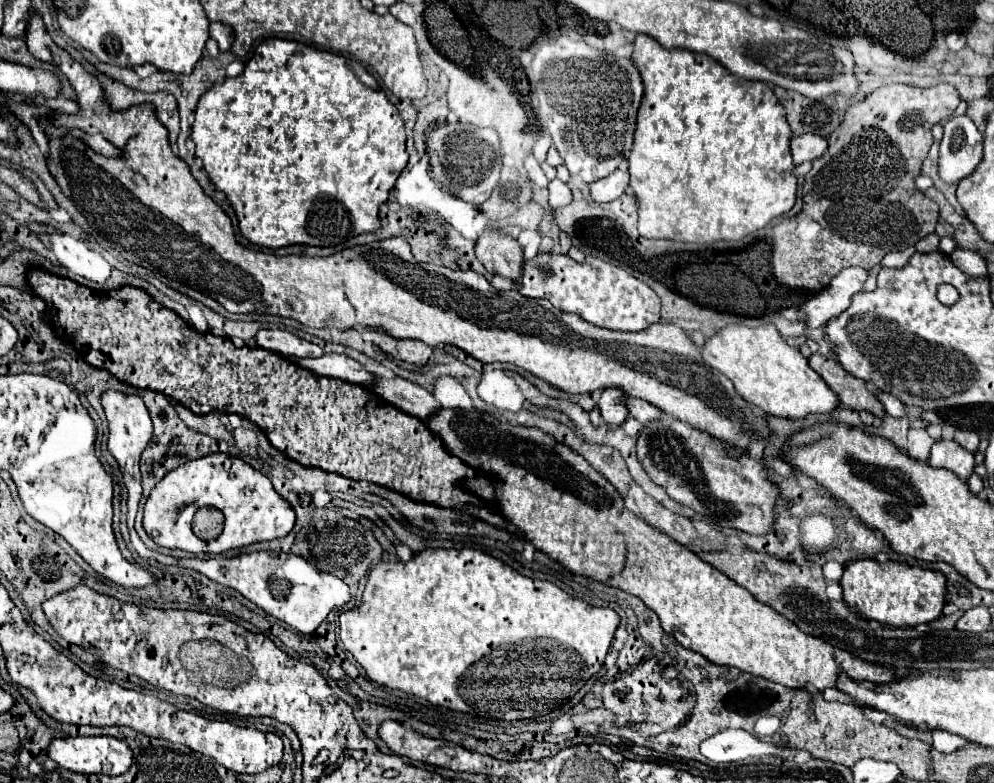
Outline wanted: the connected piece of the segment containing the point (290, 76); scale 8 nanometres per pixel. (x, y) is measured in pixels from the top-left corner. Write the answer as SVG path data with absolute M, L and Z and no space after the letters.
M268 38L262 44L258 44L258 48L254 50L254 56L248 60L240 76L226 78L222 84L212 86L206 94L200 96L190 138L196 144L196 156L202 158L204 162L204 170L210 174L216 188L222 190L226 198L232 202L234 212L240 222L242 236L248 238L252 244L268 246L268 248L280 248L280 246L290 246L290 244L336 246L362 232L378 230L380 228L378 208L380 204L386 202L388 192L396 184L396 178L408 164L404 122L396 106L386 98L378 82L360 63L350 61L348 66L346 58L340 54L326 52L326 50L320 50L320 48L302 44L302 42L294 42L294 40L280 40L280 38Z

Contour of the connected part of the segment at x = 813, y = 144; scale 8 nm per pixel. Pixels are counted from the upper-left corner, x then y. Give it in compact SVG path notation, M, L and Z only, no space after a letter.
M806 134L806 136L792 138L790 148L792 148L794 164L804 164L804 162L816 160L818 156L824 156L828 142L818 134Z

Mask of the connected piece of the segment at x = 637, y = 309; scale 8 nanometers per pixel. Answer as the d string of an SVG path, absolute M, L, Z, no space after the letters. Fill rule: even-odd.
M538 254L524 262L520 280L520 292L530 298L546 298L554 308L580 316L582 320L622 332L640 332L660 320L660 298L650 290L648 284L636 280L618 266L588 256L584 264L568 266L570 256L562 254ZM546 258L546 266L544 266Z

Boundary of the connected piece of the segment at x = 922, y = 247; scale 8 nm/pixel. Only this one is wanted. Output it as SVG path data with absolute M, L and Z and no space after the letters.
M934 232L934 234L930 234L928 238L922 238L922 240L916 244L916 250L918 250L918 252L932 252L932 250L940 250L938 244L940 244L940 236Z

